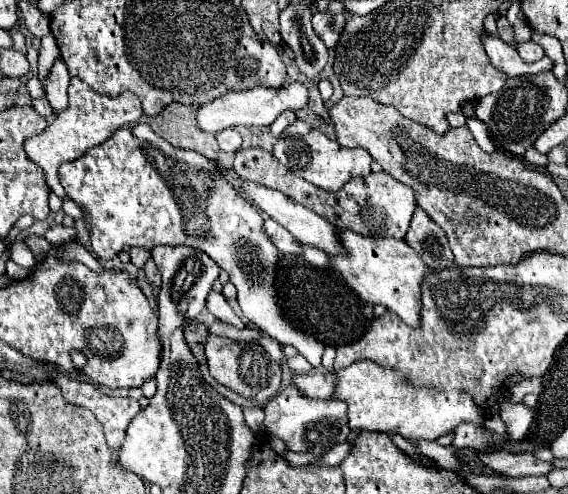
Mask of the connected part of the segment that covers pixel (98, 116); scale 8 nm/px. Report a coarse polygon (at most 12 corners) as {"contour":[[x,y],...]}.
{"contour":[[73,77],[69,109],[23,143],[63,199],[57,167],[143,115],[133,93],[105,97]]}

